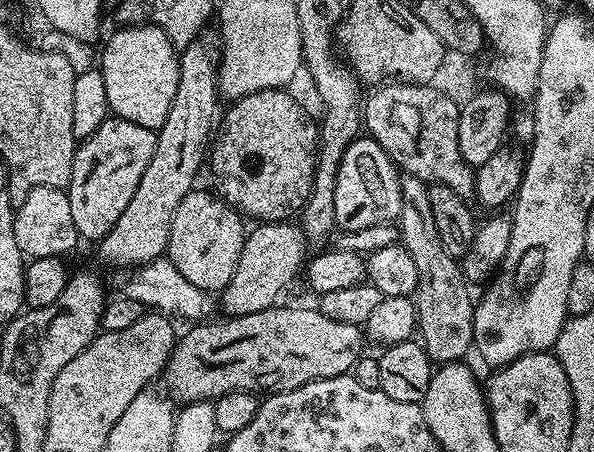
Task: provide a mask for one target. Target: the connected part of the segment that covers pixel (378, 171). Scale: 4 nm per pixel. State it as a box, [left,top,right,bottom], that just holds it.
[336,138,403,232]

